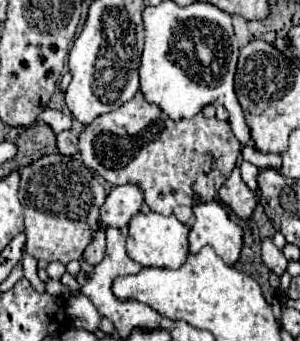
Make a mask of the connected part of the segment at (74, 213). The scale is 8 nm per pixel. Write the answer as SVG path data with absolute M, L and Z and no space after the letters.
M55 152L21 170L19 198L25 206L27 254L35 260L69 264L71 260L81 260L83 250L101 228L101 206L105 204L107 192L93 170L79 158L67 158Z

